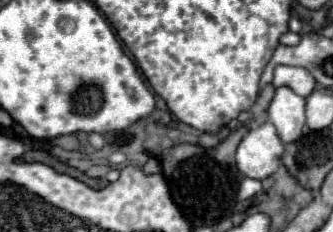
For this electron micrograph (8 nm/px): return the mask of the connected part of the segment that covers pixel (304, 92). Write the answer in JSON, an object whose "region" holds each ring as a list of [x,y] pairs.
{"region":[[[279,65],[275,69],[277,79],[273,75],[273,87],[289,87],[293,89],[297,95],[301,97],[309,97],[311,91],[317,87],[315,79],[311,77],[311,73],[307,73],[307,69],[299,69],[299,67],[287,67],[287,65]]]}

